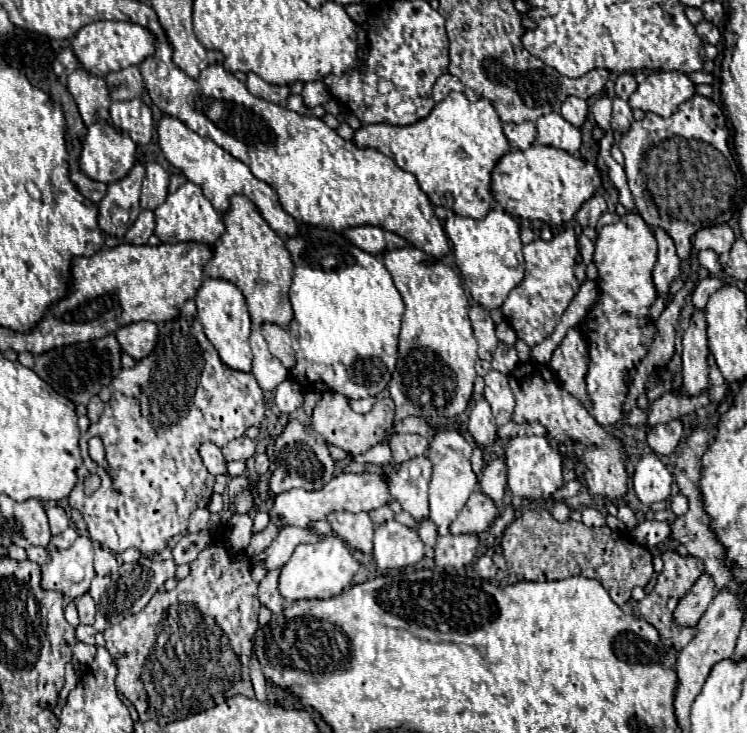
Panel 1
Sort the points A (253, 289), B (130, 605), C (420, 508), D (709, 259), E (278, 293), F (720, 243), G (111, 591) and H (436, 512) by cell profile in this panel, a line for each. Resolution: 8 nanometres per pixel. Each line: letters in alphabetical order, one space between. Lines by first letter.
A E
B G
C
D
F
H

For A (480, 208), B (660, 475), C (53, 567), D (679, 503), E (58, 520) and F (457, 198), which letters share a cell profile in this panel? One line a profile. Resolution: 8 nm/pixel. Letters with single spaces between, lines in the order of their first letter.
A F
B
C
D
E

